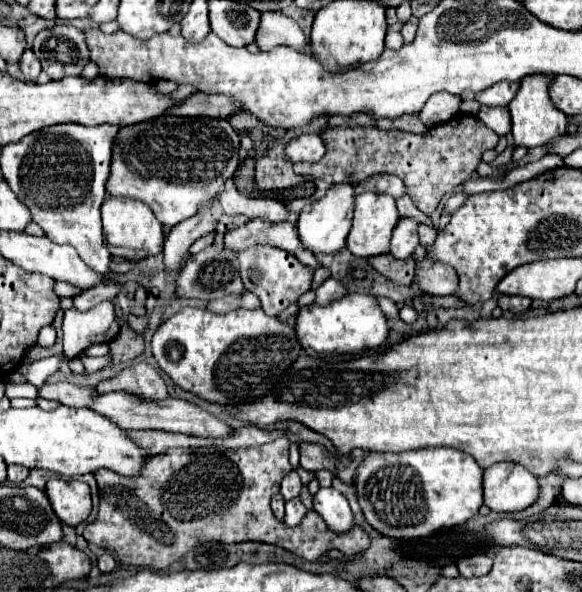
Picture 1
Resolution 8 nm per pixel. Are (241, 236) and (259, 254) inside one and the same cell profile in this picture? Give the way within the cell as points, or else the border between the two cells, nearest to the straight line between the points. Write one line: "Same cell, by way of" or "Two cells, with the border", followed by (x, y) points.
Two cells, with the border (237, 252), (245, 251), (254, 245), (266, 244), (276, 246), (278, 249), (288, 251), (288, 253), (297, 257), (298, 261), (315, 270)

